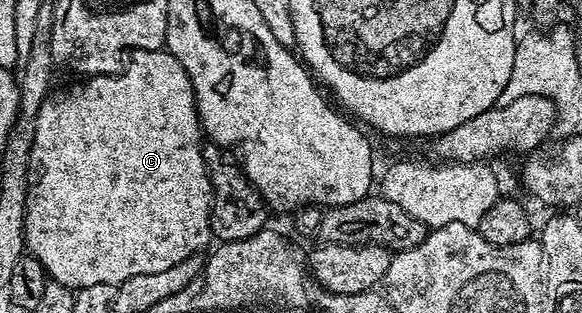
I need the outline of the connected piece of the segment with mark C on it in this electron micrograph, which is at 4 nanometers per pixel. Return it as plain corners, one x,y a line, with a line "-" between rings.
147,51
136,57
139,58
120,72
87,77
80,80
83,81
80,85
71,85
68,89
56,88
48,93
41,103
41,111
37,111
31,162
27,168
27,206
24,209
26,252
40,261
50,280
73,290
93,287
97,283
118,287
121,283
125,283
125,279
133,279
133,275
153,275
153,271
169,271
169,267
177,267
177,263
206,250
207,240
212,240
213,237
211,175
207,171
207,161
203,158
201,144
199,145
201,126
199,112
195,106
195,92
189,75
185,67
177,63
172,53

